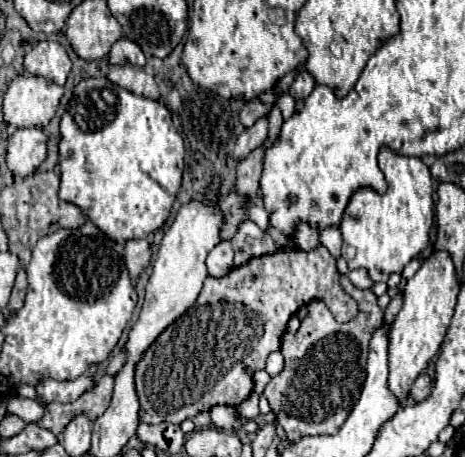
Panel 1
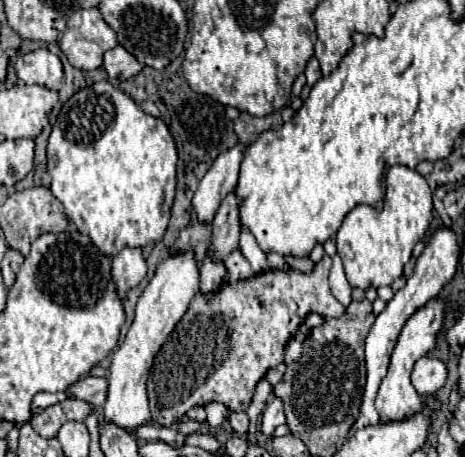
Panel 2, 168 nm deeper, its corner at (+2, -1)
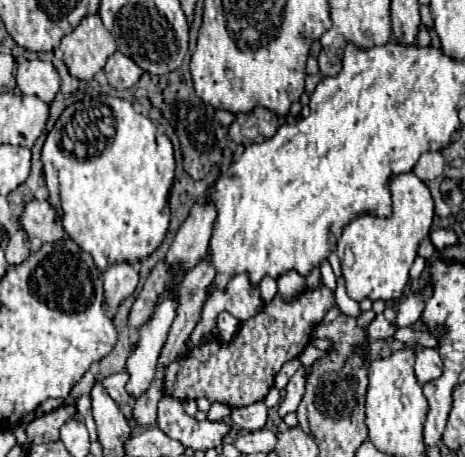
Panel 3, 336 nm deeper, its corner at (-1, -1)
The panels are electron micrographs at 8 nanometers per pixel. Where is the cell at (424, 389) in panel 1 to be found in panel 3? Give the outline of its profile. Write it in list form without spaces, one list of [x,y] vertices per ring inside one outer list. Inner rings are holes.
[[[420,348],[416,352],[416,366],[414,366],[414,370],[416,370],[416,380],[420,384],[426,384],[430,380],[440,378],[442,376],[442,368],[444,368],[444,364],[442,364],[442,358],[440,358],[438,350],[434,350],[434,348]]]

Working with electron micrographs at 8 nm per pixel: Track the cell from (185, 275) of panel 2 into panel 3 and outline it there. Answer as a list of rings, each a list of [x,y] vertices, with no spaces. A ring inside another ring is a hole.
[[[170,296],[162,300],[154,308],[152,316],[138,328],[138,340],[132,344],[132,350],[126,360],[126,372],[130,376],[126,392],[134,400],[136,396],[142,396],[154,380],[156,364],[174,318],[176,318],[176,296]]]

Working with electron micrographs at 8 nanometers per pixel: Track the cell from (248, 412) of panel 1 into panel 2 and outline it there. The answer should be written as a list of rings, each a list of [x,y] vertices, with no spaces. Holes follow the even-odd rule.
[[[231,412],[227,420],[229,420],[231,428],[233,428],[239,436],[245,436],[245,434],[247,434],[247,428],[249,428],[249,418],[247,418],[247,414],[245,414],[245,412]]]

